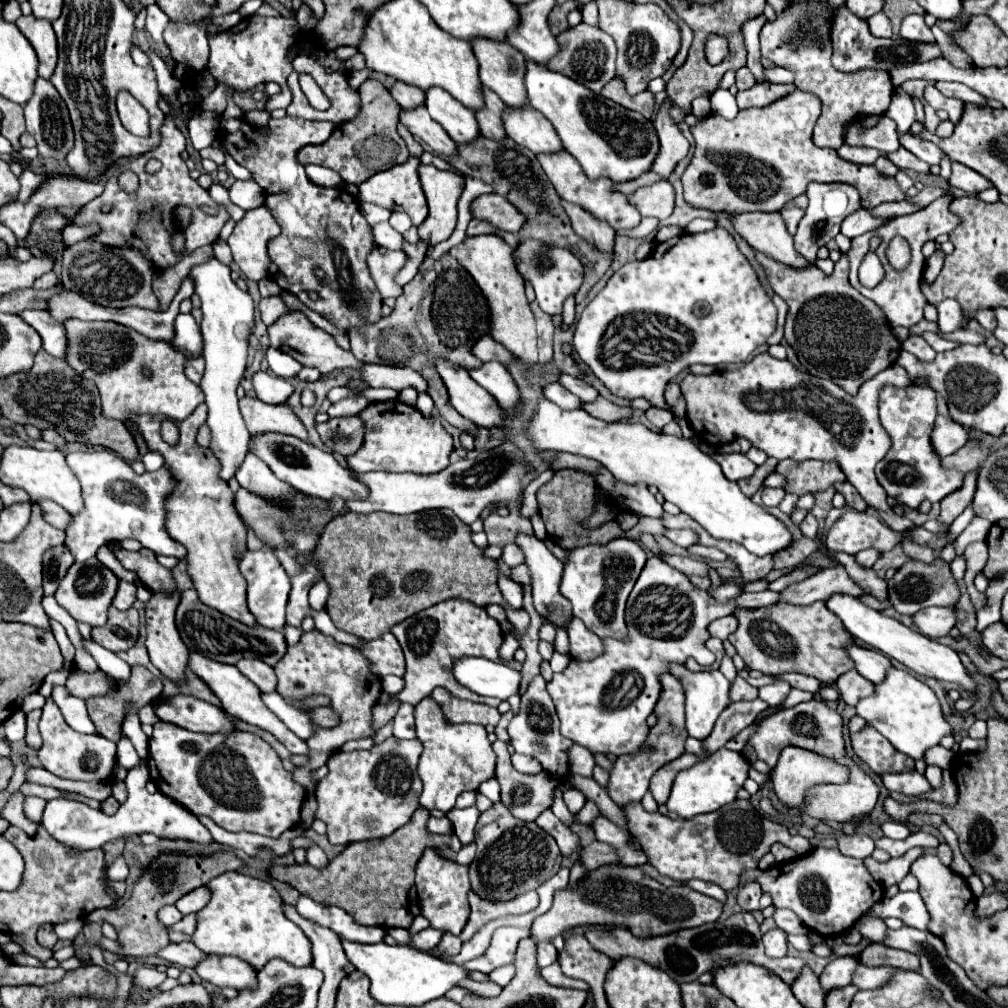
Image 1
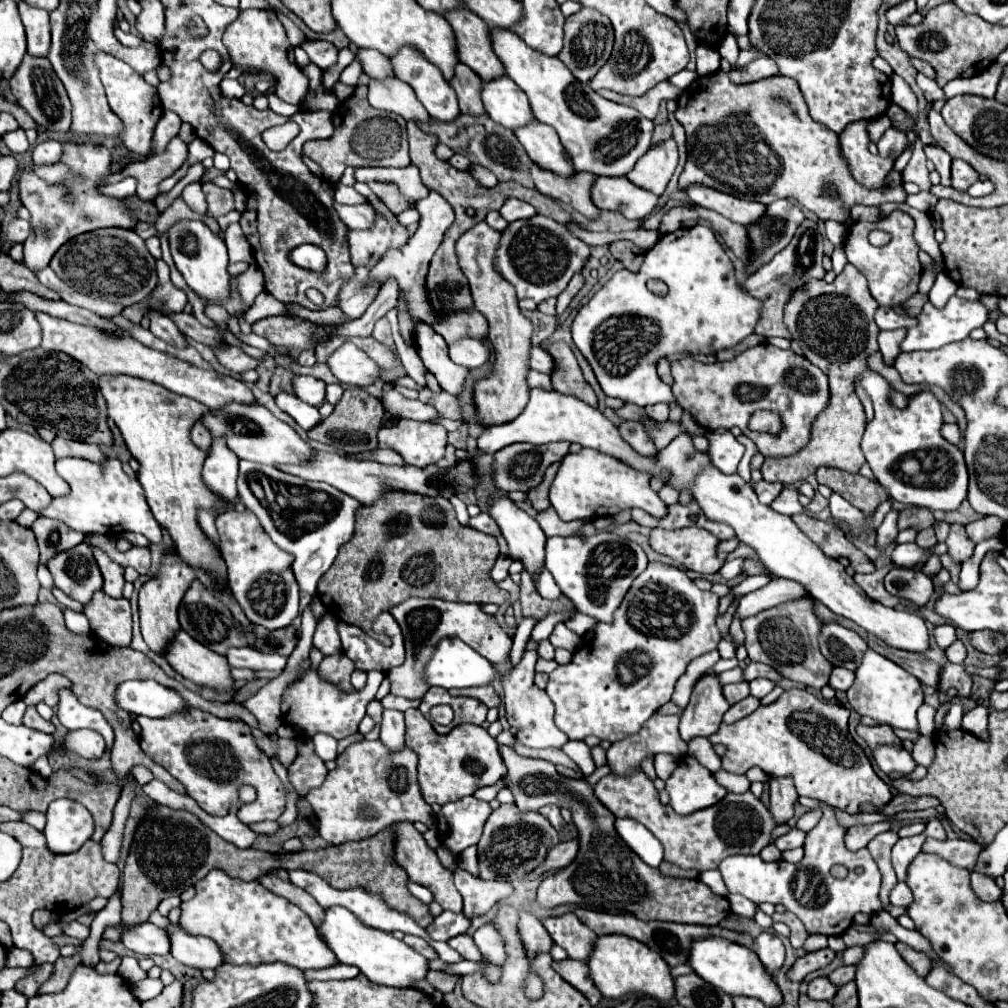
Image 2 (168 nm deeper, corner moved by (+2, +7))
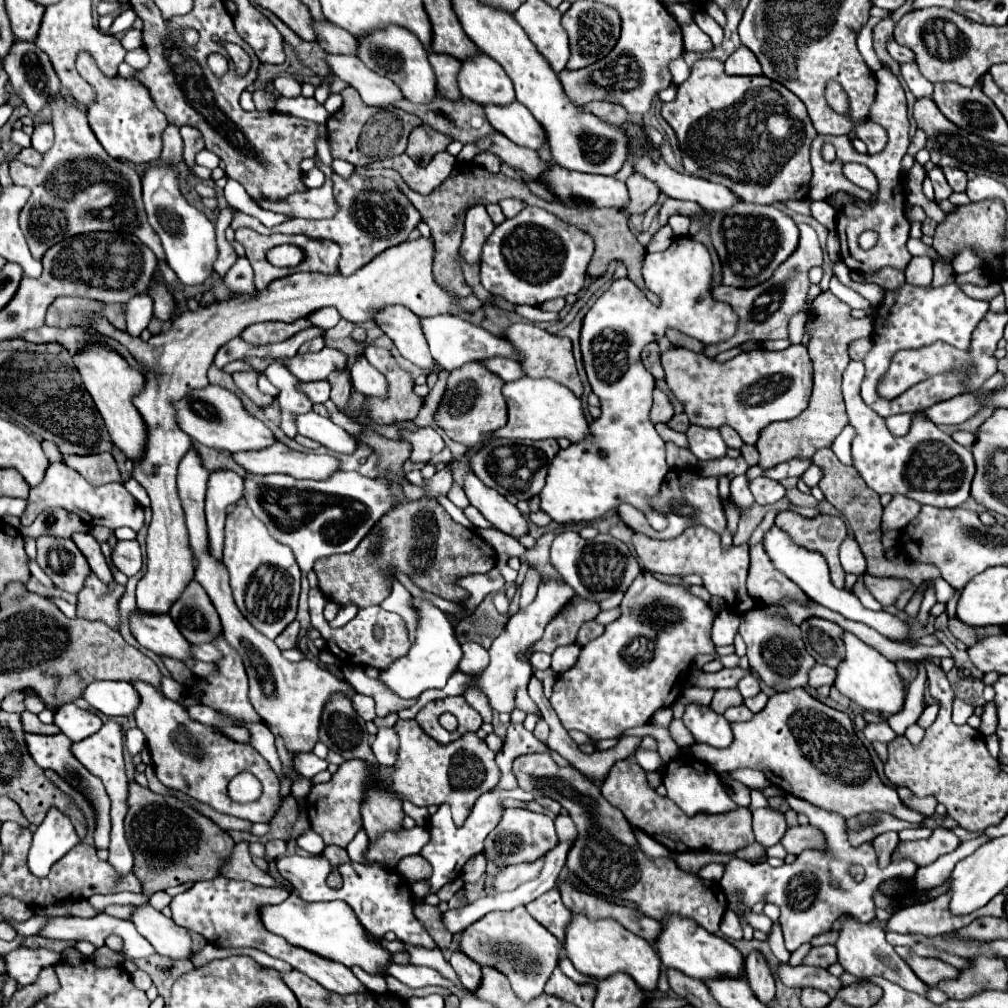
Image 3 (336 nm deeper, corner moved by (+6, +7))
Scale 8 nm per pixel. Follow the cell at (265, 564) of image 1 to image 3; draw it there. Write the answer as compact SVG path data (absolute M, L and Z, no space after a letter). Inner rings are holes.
M238 505L226 517L224 531L224 565L230 573L234 601L254 629L268 639L276 639L286 625L294 621L298 607L300 569L294 561L292 549L274 541L266 525L262 525L262 521L258 521L258 517L254 517L246 505Z

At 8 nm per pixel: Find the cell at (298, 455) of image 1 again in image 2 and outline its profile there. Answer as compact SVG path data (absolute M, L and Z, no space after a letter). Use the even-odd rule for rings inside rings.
M230 401L224 407L210 409L200 417L200 423L210 431L212 439L226 437L228 449L232 449L240 459L256 461L262 465L278 465L278 463L302 463L306 457L310 457L312 447L298 437L298 433L286 425L284 421L276 419L266 407L260 407L256 403L244 405Z

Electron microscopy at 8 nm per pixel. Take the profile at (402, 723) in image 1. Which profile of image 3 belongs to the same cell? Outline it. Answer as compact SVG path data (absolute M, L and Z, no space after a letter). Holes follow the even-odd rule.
M380 727L372 751L380 765L394 765L394 757L398 757L398 733L392 727Z

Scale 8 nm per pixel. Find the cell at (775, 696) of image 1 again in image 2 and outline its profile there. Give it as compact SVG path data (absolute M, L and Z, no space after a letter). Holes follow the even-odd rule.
M754 679L754 681L750 681L750 695L756 697L756 699L762 699L772 689L774 689L774 683L770 679Z

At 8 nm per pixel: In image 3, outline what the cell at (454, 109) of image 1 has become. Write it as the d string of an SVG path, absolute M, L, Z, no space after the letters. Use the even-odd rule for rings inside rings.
M390 25L384 31L376 31L364 39L358 41L358 57L364 61L372 71L378 75L384 75L392 79L404 93L404 97L412 103L430 103L436 97L436 77L434 69L428 63L428 51L420 45L420 41L414 37L414 33Z

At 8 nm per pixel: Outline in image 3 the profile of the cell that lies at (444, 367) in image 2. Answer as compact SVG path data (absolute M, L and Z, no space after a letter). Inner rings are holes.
M392 305L392 307L382 309L374 321L394 341L394 345L398 347L398 351L404 359L412 361L414 365L418 365L434 375L444 371L442 365L436 365L434 357L430 357L428 341L422 333L422 323L420 323L418 315L410 313L402 305Z

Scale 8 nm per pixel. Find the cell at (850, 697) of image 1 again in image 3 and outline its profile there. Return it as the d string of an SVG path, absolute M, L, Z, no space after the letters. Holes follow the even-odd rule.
M814 665L814 669L810 671L810 687L820 687L820 685L834 685L834 677L836 677L836 669L830 669L826 665Z

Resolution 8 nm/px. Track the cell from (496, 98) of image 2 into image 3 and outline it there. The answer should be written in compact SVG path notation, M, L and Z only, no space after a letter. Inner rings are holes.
M484 53L462 63L458 87L466 99L478 105L510 105L516 99L506 71Z

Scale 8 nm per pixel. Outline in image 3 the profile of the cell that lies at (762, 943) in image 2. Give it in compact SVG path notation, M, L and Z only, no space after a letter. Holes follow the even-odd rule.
M754 949L746 957L746 979L754 991L754 995L762 1003L770 1003L774 999L774 973L766 961L766 957Z

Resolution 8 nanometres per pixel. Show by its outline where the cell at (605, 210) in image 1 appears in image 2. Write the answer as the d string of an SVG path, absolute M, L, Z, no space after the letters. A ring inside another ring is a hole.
M532 121L530 125L514 129L514 135L536 165L542 165L554 173L574 173L558 133L550 125Z

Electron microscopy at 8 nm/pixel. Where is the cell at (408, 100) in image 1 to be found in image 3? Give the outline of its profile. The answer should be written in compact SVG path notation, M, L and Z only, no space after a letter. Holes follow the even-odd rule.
M314 21L314 29L316 29L318 43L328 53L356 55L356 51L358 51L358 39L354 39L344 29L340 29L340 27L332 25L332 23L318 23L318 21Z

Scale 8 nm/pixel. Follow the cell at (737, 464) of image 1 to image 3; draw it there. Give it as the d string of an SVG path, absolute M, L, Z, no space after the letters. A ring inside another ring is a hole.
M690 425L686 431L688 435L688 449L698 457L698 461L710 461L710 459L722 459L726 457L726 443L718 429L706 429L698 425Z

